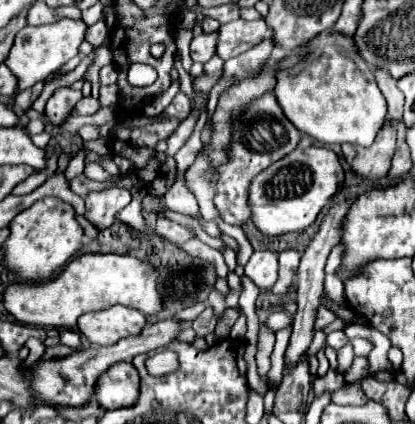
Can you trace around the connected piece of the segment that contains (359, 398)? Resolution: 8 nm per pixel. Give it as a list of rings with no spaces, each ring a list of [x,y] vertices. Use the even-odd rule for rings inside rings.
[[[353,384],[351,388],[339,388],[331,392],[331,402],[341,404],[341,406],[363,406],[367,404],[367,396],[359,386]]]

